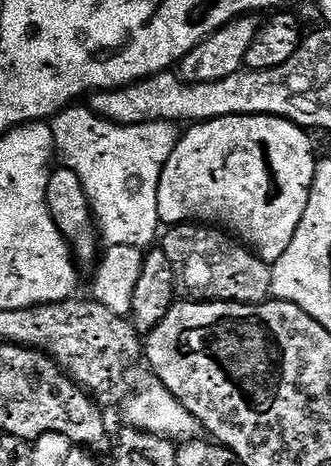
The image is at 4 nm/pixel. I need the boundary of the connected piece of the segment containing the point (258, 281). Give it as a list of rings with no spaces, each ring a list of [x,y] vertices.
[[[205,223],[176,225],[167,228],[165,233],[160,247],[164,255],[172,259],[172,267],[178,272],[179,282],[194,292],[191,294],[205,295],[215,301],[235,301],[249,305],[265,301],[271,296],[271,266],[231,234]]]

